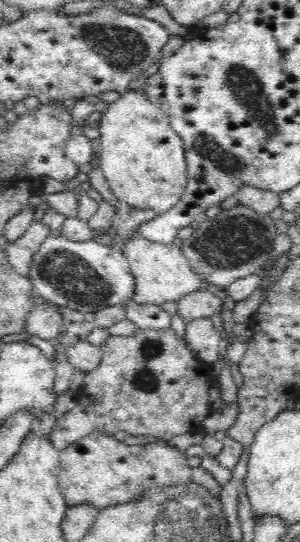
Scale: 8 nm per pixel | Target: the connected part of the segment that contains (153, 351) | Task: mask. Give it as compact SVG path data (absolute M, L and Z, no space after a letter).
M170 328L166 330L138 329L132 336L110 335L100 347L100 364L85 373L83 385L73 392L77 405L70 411L57 414L50 441L62 452L68 445L94 431L106 431L108 434L127 430L132 435L146 434L166 441L173 436L186 432L204 432L206 416L214 410L208 401L208 390L212 387L215 370L211 364L201 361L195 351L176 335Z

